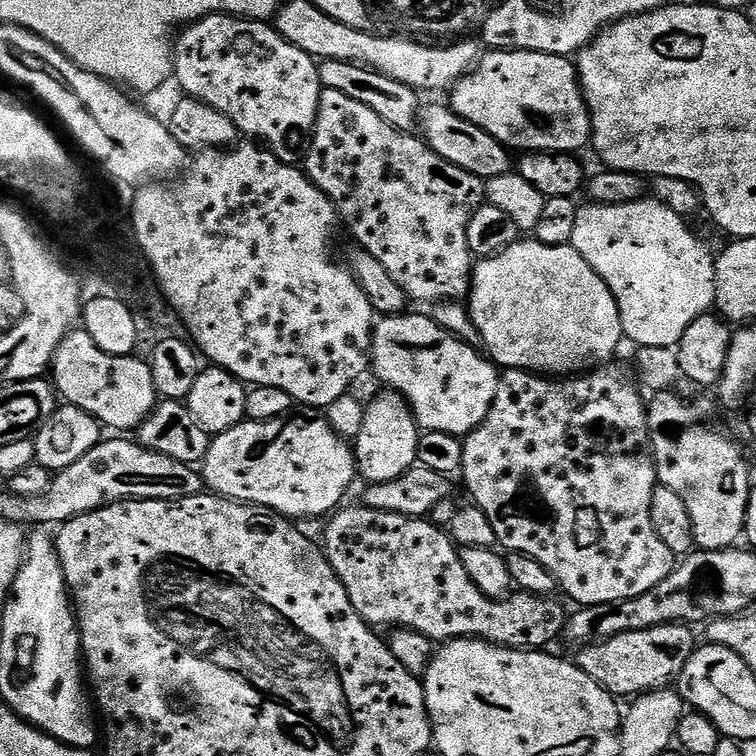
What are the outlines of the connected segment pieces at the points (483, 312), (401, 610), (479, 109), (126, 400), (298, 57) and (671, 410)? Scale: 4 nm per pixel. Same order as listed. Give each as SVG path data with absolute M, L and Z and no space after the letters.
M521 238L517 240L514 246L502 250L502 254L477 259L472 270L472 287L468 289L466 307L474 326L478 326L478 334L483 349L487 352L492 363L504 370L523 368L526 372L547 374L552 378L568 378L573 374L583 374L589 370L607 365L611 361L608 359L619 350L620 340L625 339L622 330L622 318L618 314L618 302L614 302L614 294L610 294L606 282L602 282L602 278L598 278L594 266L590 266L590 262L586 262L586 258L582 258L582 254L578 254L578 250L574 250L571 244L546 246L535 238L528 238L528 240L527 238Z
M344 506L328 522L324 554L368 625L412 628L434 642L475 638L525 650L544 650L561 639L566 611L556 598L519 590L505 600L486 598L466 574L451 535L431 519Z
M488 50L481 55L477 65L471 72L464 75L463 80L451 89L450 107L453 112L457 112L466 122L474 122L474 126L482 126L486 134L498 138L509 150L523 150L524 152L567 152L569 154L579 153L579 148L588 148L592 138L592 123L588 107L584 101L584 91L580 89L580 77L576 75L575 63L566 56L551 56L545 52L522 52L519 50Z
M73 330L58 346L52 360L50 380L65 405L80 407L105 429L117 428L120 431L117 433L128 434L140 427L158 403L151 363L138 357L136 354L106 354L106 350L98 350L98 346L94 346L94 338L90 338L90 334Z
M221 14L204 16L187 25L174 44L174 80L180 83L181 93L214 106L214 110L222 110L241 134L268 146L286 143L291 132L311 133L316 125L322 91L317 61L286 42L271 23L262 20Z
M672 390L655 393L648 404L656 479L686 502L697 549L709 552L731 548L741 539L748 493L754 488L748 460L730 437L700 424L695 410L676 394Z

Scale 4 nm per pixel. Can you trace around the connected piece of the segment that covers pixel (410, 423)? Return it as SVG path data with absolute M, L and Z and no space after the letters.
M380 390L372 401L367 401L362 418L362 430L354 441L359 475L365 476L368 484L381 484L390 482L406 474L406 470L417 467L416 455L421 435L422 429L408 405L408 399L400 392Z

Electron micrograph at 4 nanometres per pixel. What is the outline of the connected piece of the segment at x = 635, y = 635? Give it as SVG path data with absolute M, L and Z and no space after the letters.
M663 624L637 632L618 634L606 642L588 644L579 649L574 662L598 686L617 698L635 698L645 692L657 692L659 688L675 685L682 674L683 667L689 662L693 651L698 647L698 640L687 624Z

